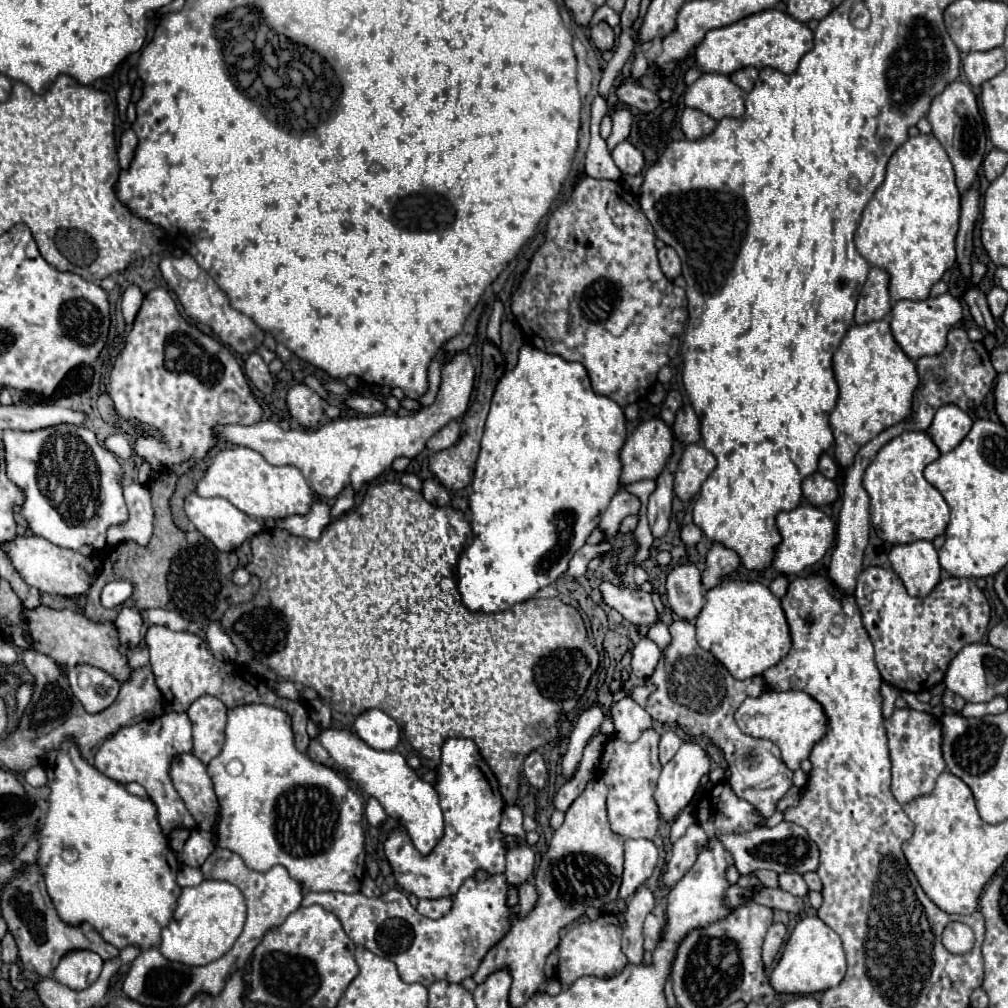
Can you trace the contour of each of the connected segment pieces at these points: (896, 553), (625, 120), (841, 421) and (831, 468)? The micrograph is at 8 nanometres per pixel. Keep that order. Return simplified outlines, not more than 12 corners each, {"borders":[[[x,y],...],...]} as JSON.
{"borders":[[[927,540],[895,546],[889,562],[911,596],[941,580]],[[629,110],[613,114],[613,132],[607,138],[611,152],[629,136],[631,120]],[[889,320],[849,328],[829,416],[847,470],[909,416],[919,378]],[[829,454],[819,458],[819,472],[831,480],[837,478],[835,460]]]}

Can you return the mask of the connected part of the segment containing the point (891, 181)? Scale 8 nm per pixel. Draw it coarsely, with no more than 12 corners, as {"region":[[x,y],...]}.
{"region":[[933,134],[909,138],[855,232],[891,300],[955,264],[959,190]]}

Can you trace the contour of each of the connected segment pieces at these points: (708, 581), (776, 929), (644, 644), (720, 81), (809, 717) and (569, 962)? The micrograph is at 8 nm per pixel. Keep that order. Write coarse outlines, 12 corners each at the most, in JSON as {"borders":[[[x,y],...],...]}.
{"borders":[[[721,542],[707,552],[703,586],[717,586],[739,568],[739,554]],[[773,924],[765,936],[763,962],[771,966],[787,934],[785,924]],[[643,636],[633,648],[633,674],[651,678],[661,652]],[[701,74],[685,106],[715,120],[745,114],[745,92],[723,74]],[[801,690],[747,698],[734,719],[775,742],[791,770],[827,734],[823,706]],[[601,914],[563,934],[559,984],[617,976],[621,922]]]}

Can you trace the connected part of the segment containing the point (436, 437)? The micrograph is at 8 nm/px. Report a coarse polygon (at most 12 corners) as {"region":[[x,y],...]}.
{"region":[[453,420],[433,434],[427,450],[439,452],[453,446],[460,426]]}

